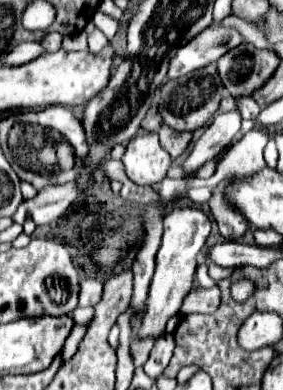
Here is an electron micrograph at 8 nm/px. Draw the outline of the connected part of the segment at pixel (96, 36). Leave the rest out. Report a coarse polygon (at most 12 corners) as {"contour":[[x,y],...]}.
{"contour":[[99,28],[89,34],[89,50],[101,50],[109,44]]}

